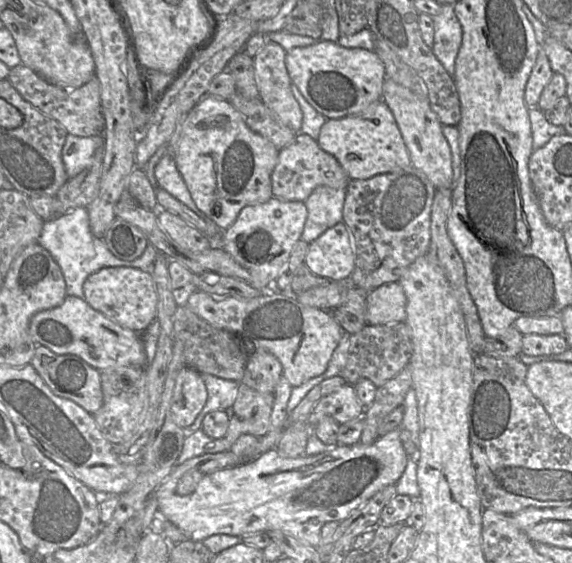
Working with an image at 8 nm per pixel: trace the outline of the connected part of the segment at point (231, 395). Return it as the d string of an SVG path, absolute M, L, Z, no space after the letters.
M207 373L201 374L201 376L206 385L208 394L205 406L200 412L200 414L204 414L203 419L209 412L230 409L236 400L240 382L222 379Z

